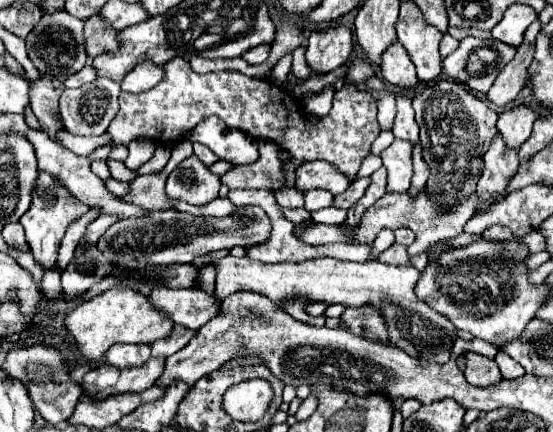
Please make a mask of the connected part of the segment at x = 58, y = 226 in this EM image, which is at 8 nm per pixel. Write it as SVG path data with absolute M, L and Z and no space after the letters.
M39 171L37 187L33 189L31 207L21 217L21 225L25 227L25 237L27 237L27 243L31 247L33 257L43 267L51 267L57 261L57 251L59 251L61 237L65 235L67 227L85 213L87 213L87 205L81 203L79 199L75 199L59 179L55 179L51 173Z

